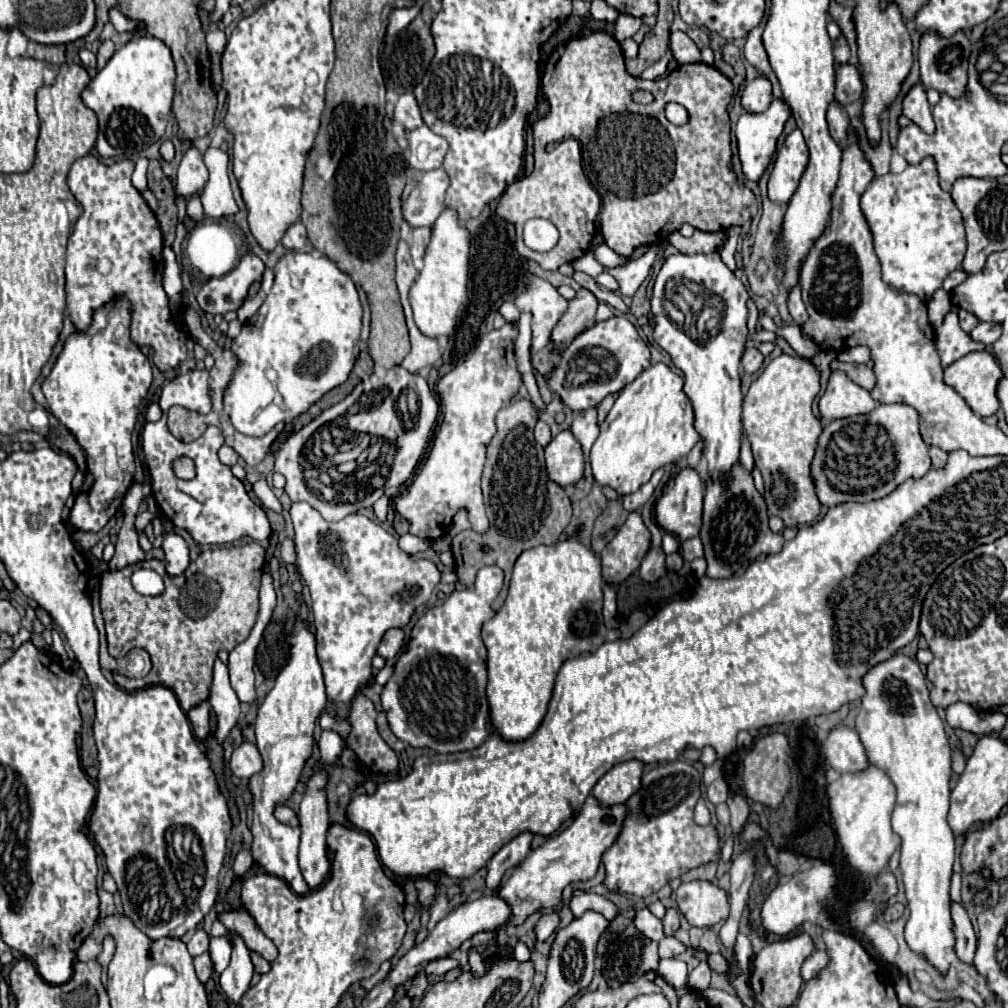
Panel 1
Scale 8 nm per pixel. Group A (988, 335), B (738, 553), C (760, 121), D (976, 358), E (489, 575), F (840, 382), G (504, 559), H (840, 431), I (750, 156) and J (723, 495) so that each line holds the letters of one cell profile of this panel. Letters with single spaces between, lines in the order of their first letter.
A
B J
C I
D
E
F
G
H

